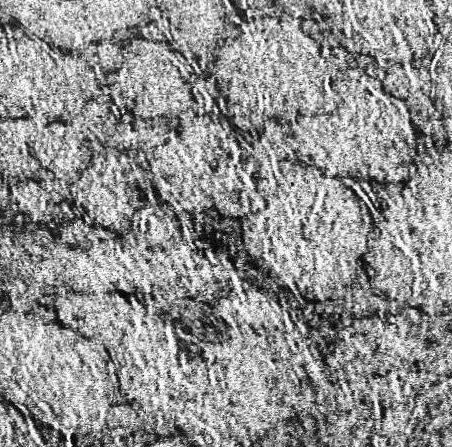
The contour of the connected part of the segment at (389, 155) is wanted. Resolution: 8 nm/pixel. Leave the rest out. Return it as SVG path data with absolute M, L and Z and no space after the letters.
M350 70L336 78L330 88L338 112L334 116L296 116L292 122L294 148L302 162L320 170L326 176L336 178L368 178L378 182L398 183L406 181L410 167L417 157L418 130L410 122L410 108L402 98L388 94L380 80L368 76L364 70Z

